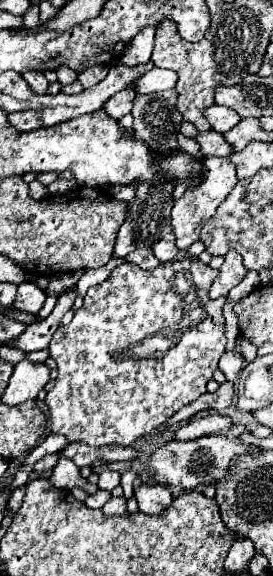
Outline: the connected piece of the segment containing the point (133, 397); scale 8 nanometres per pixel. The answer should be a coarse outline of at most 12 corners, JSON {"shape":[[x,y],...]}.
{"shape":[[125,262],[53,334],[49,430],[131,446],[227,344],[217,270]]}

